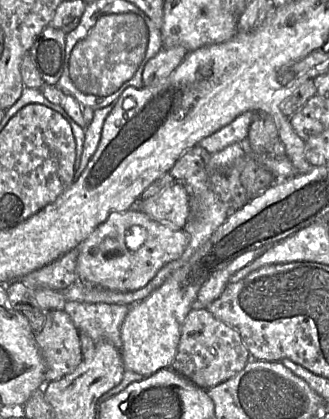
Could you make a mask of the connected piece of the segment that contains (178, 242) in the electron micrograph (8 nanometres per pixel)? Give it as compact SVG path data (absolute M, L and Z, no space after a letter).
M137 207L112 213L76 248L79 252L77 277L82 282L112 291L136 291L146 286L167 263L179 259L189 240L189 235L183 229L175 229L155 221Z

